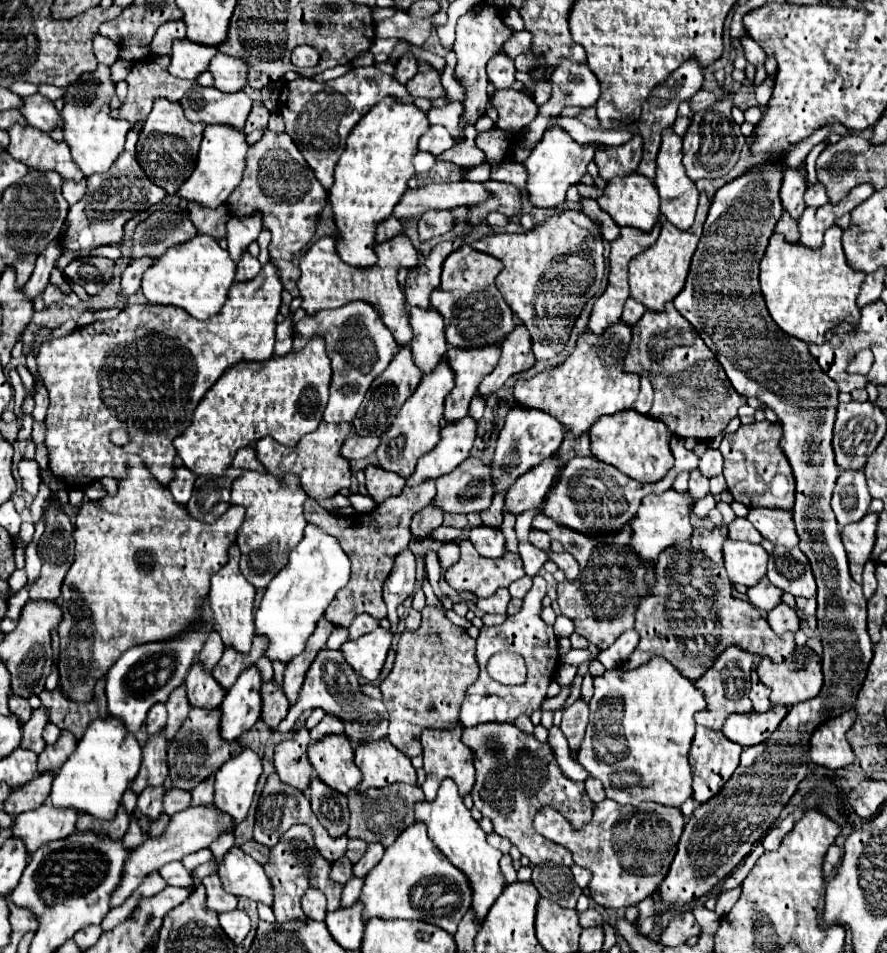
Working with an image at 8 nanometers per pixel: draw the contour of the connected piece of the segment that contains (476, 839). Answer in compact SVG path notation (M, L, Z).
M451 779L443 781L443 787L439 789L435 801L431 801L431 803L423 801L423 803L415 805L415 817L417 817L417 821L427 825L429 837L433 839L437 849L443 855L447 855L449 863L453 863L455 867L459 867L463 871L463 875L467 875L467 881L471 883L471 891L473 891L471 911L479 925L485 919L491 905L495 903L497 895L505 887L505 877L499 869L499 859L503 853L487 843L487 839L485 839L487 835L483 833L479 823L471 817L469 809L463 805L463 799L457 793L457 787Z

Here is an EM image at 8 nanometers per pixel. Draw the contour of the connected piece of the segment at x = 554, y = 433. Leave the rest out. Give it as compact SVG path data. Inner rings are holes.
M515 405L507 413L505 427L499 433L497 449L491 459L491 469L493 469L491 479L495 481L495 493L507 491L511 487L511 483L515 483L515 479L525 475L531 467L539 465L543 459L555 455L555 451L559 449L559 445L563 441L563 435L565 435L563 425L549 413L523 409L519 405Z

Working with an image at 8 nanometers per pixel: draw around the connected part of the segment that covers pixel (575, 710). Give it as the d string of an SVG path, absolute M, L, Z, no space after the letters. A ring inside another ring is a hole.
M575 701L571 707L565 709L563 721L561 721L561 731L569 741L569 747L577 749L583 741L585 735L585 725L589 717L589 707L583 701Z

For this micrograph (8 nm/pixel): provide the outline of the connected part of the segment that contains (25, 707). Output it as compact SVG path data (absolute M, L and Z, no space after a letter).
M11 695L9 697L9 711L11 715L15 715L19 719L19 723L27 723L29 717L31 717L31 707L29 707L29 701L17 697L17 695Z

